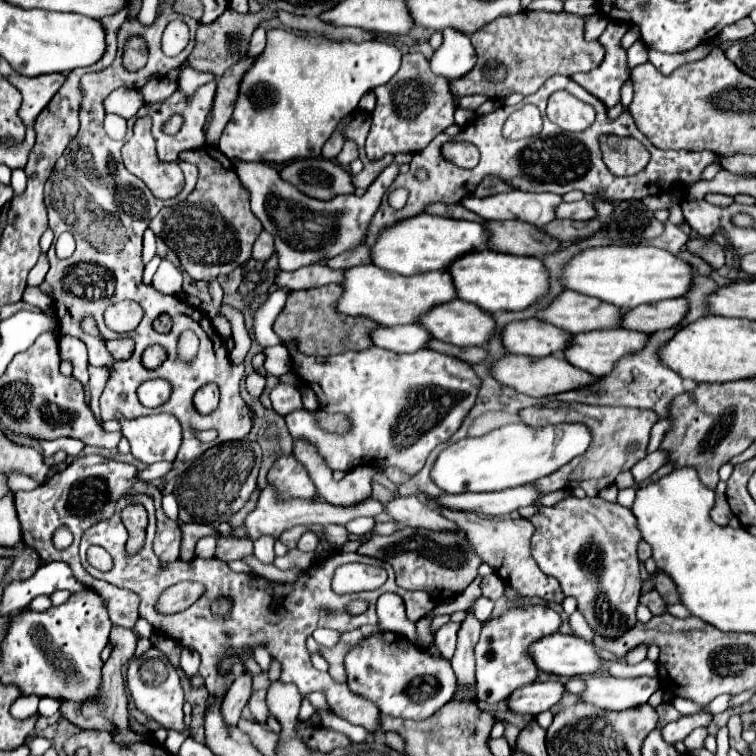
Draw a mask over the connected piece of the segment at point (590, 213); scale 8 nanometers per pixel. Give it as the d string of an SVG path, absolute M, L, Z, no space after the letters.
M580 200L580 202L572 202L572 204L562 202L562 204L556 208L556 218L590 220L590 218L594 218L594 216L596 216L594 206L592 206L588 200Z

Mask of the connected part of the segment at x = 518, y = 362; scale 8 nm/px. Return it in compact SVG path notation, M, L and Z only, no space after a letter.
M508 354L492 366L492 376L498 382L502 382L504 386L510 386L516 392L536 396L536 398L554 396L554 394L574 390L574 388L584 388L586 384L594 384L594 380L598 380L598 376L592 376L586 370L574 368L568 360L562 358L562 354L552 354L552 356L546 356L546 358L530 358L530 356Z

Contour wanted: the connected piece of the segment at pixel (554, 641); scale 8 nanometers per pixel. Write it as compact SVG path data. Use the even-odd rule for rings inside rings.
M552 634L530 646L530 654L542 672L558 676L592 676L602 668L594 644L574 634Z

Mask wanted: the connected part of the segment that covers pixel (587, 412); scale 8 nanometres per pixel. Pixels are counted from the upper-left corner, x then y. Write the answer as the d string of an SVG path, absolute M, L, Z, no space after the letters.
M552 400L544 406L532 406L520 412L520 420L530 426L546 426L560 422L584 422L592 430L592 444L584 456L574 458L570 464L562 466L558 472L536 480L536 486L542 488L542 494L560 490L560 488L576 488L580 486L588 496L596 496L596 492L608 484L614 484L616 476L624 470L630 470L636 462L646 458L650 430L658 422L654 412L646 412L640 408L610 408L610 406L588 406L588 404L558 404Z

